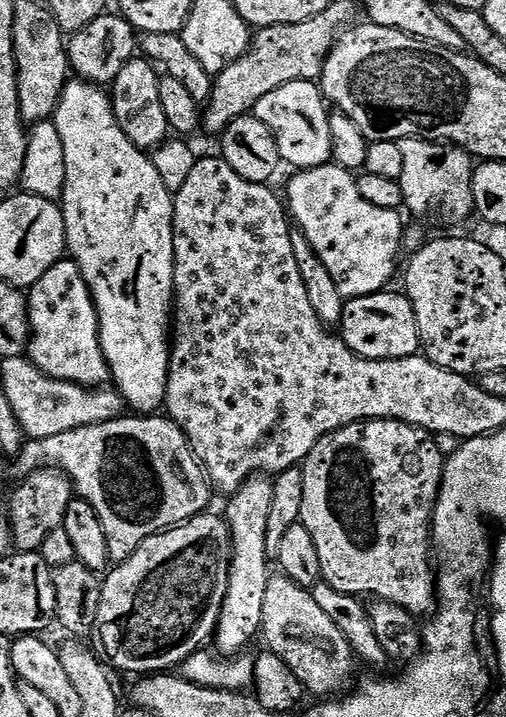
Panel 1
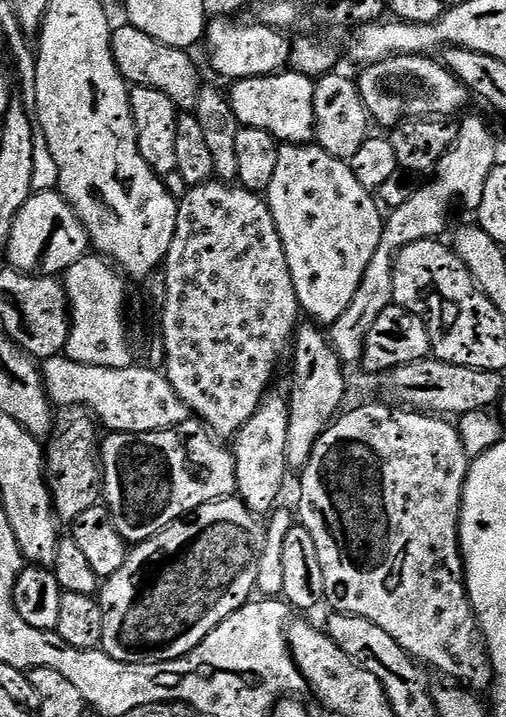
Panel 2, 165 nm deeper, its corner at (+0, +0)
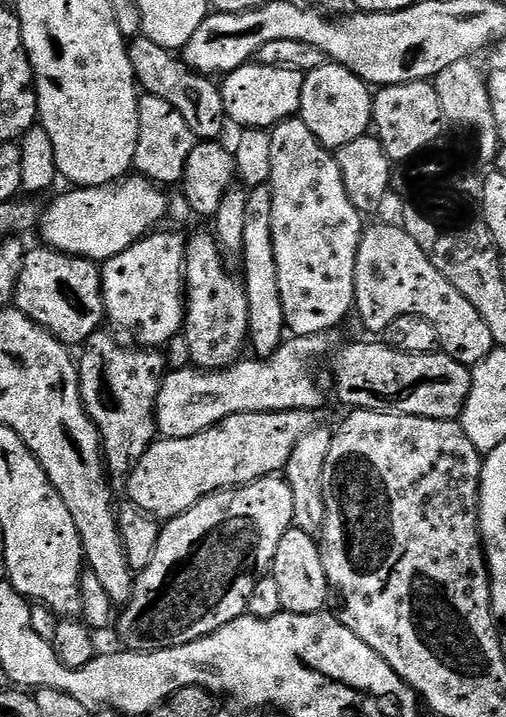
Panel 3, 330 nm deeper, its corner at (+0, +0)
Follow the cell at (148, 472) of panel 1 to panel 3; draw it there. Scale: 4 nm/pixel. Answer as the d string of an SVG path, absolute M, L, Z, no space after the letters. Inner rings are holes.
M290 410L289 412L251 412L250 414L234 414L190 438L174 438L165 440L157 438L138 458L138 462L126 477L128 496L136 504L119 505L116 508L116 521L120 537L126 550L126 562L134 574L139 574L150 566L150 558L154 558L154 546L158 546L161 522L173 520L186 510L193 508L199 500L225 488L241 488L243 484L252 484L264 476L275 476L283 473L290 454L294 454L294 446L298 446L298 438L304 438L314 427L317 427L317 413L306 410Z

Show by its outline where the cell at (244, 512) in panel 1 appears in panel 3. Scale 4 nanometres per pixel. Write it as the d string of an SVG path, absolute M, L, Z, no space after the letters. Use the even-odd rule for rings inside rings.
M263 184L249 191L246 198L244 233L242 234L242 283L248 307L248 339L250 348L260 358L272 356L280 349L286 339L286 325L282 310L282 296L278 294L278 270L274 262L274 234L272 233L272 215L274 198L272 189Z

